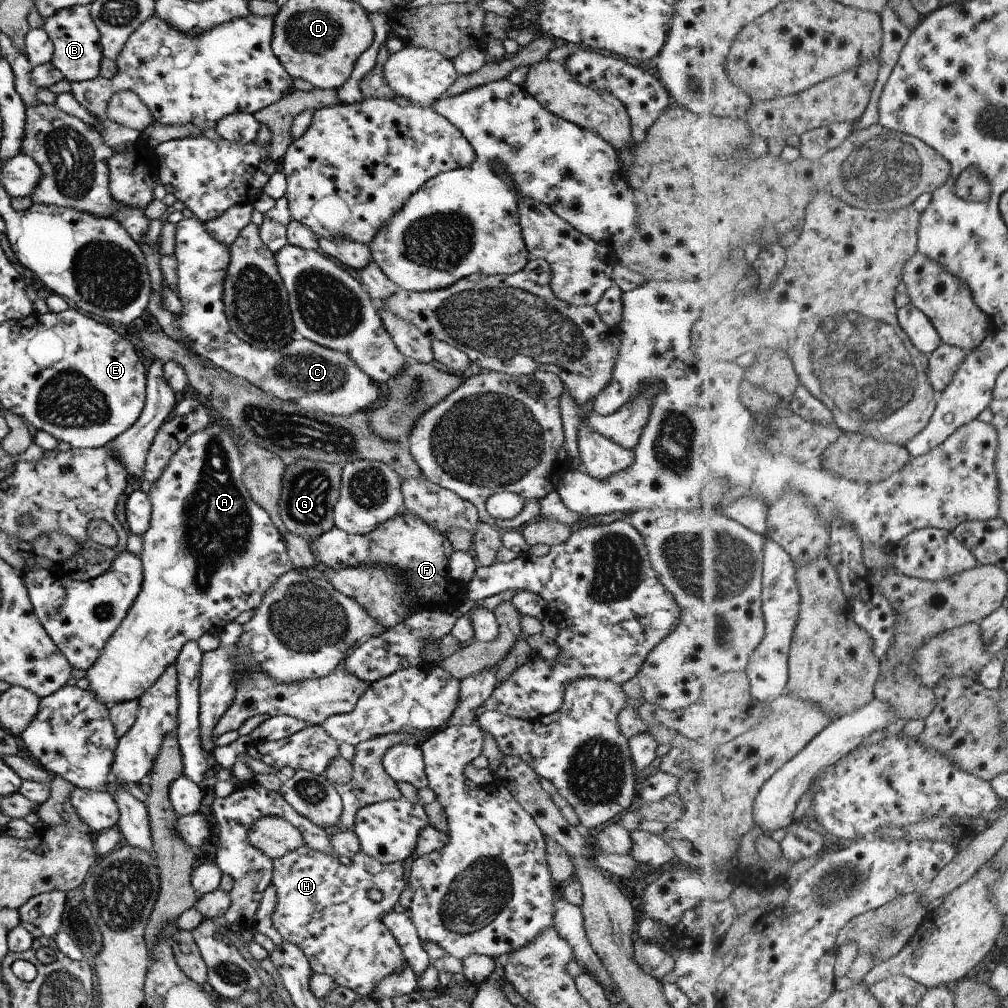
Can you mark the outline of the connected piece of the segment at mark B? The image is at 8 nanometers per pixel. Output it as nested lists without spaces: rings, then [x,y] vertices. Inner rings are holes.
[[[75,5],[58,10],[53,16],[44,20],[43,29],[52,42],[53,52],[50,63],[61,72],[63,79],[69,83],[86,81],[98,75],[102,48],[98,43],[98,30],[93,24],[87,6]]]

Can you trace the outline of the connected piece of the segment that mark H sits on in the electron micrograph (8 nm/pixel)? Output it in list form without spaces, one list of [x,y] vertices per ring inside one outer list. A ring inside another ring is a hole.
[[[301,844],[299,848],[274,859],[271,885],[276,890],[276,903],[271,920],[282,940],[300,948],[313,973],[329,976],[339,987],[348,988],[354,997],[371,996],[379,980],[404,966],[405,960],[399,945],[382,923],[382,917],[392,910],[393,904],[406,887],[403,868],[401,863],[381,864],[361,850],[347,866],[338,862],[335,856],[337,854],[333,850],[331,855],[327,855]],[[371,889],[381,891],[382,899],[379,902],[368,899],[367,893]]]

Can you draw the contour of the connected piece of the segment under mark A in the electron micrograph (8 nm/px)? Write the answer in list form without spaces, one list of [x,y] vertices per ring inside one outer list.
[[[215,424],[206,426],[199,432],[194,432],[187,440],[175,451],[170,458],[167,466],[162,470],[160,477],[152,484],[145,485],[144,488],[148,494],[151,510],[150,523],[147,530],[140,536],[142,538],[142,549],[138,554],[142,564],[142,583],[139,594],[135,597],[133,604],[129,607],[125,618],[119,623],[119,626],[113,631],[113,634],[106,640],[99,656],[95,662],[85,671],[85,680],[87,680],[89,692],[102,704],[111,708],[114,704],[132,701],[138,699],[163,672],[168,664],[173,664],[179,649],[182,648],[185,641],[197,640],[202,634],[213,633],[217,635],[220,630],[233,618],[239,616],[243,610],[254,609],[262,599],[264,592],[271,588],[271,585],[288,570],[292,569],[292,564],[286,553],[284,540],[277,532],[276,526],[269,519],[267,512],[258,507],[248,495],[247,489],[242,483],[243,465],[241,464],[239,449],[231,442],[227,431],[228,426]]]

